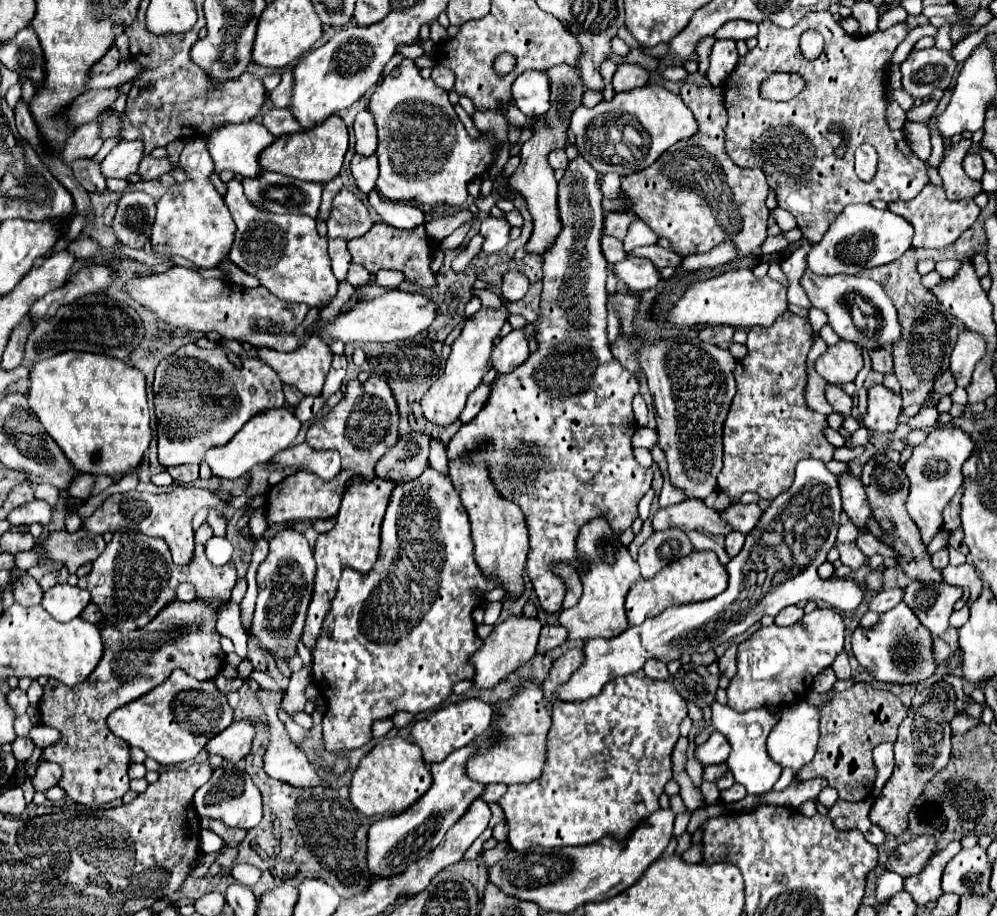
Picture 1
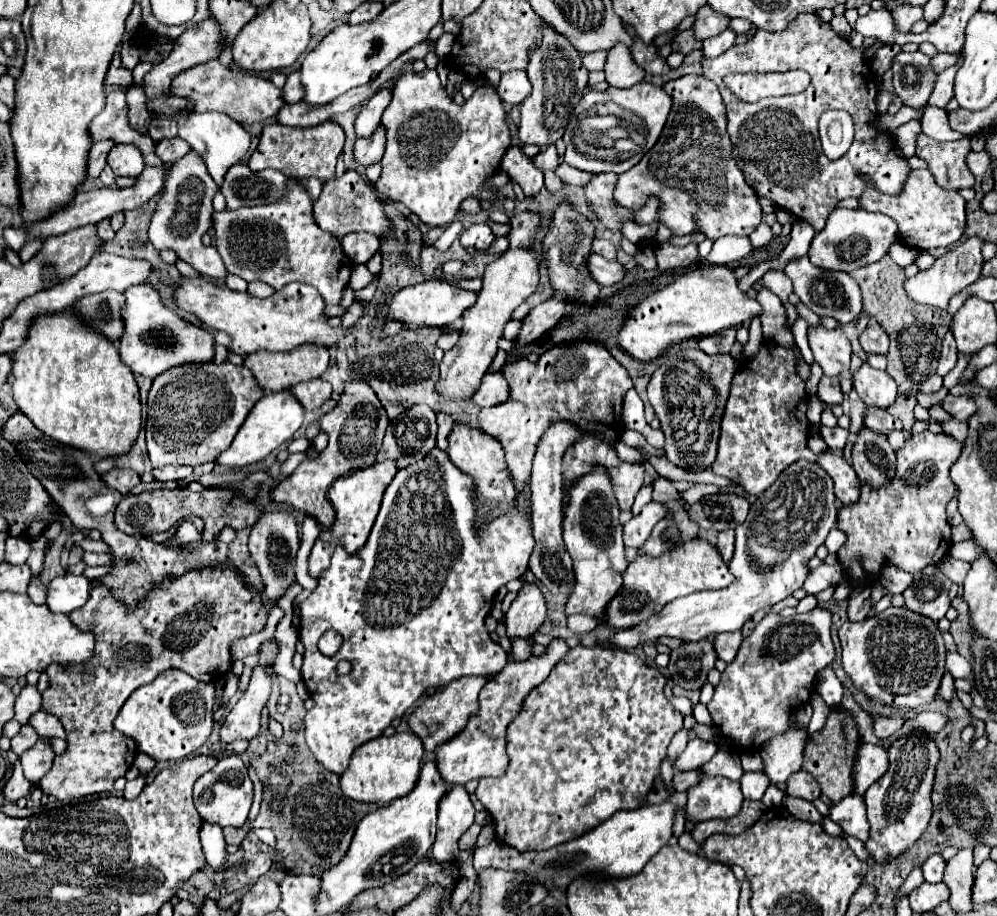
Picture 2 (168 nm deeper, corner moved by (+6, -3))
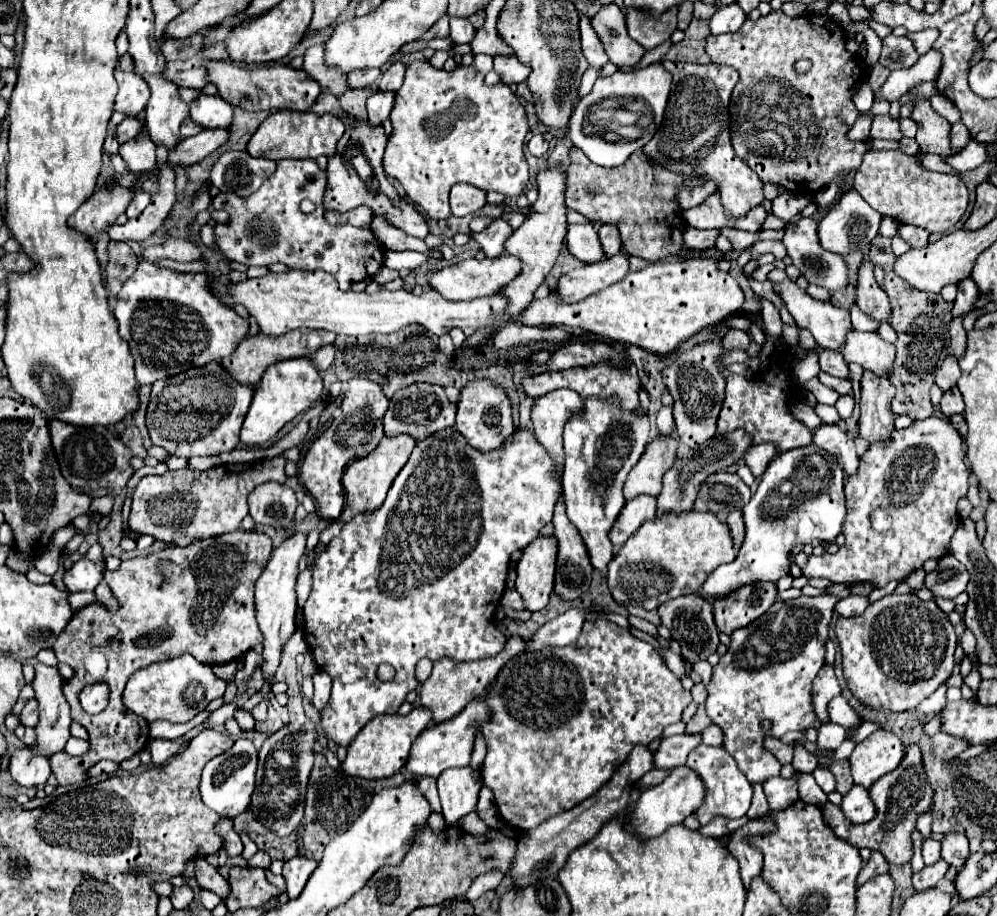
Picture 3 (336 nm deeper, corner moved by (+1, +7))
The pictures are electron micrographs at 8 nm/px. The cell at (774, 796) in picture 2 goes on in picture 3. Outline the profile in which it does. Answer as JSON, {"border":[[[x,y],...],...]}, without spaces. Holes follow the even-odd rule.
{"border":[[[821,594],[775,602],[761,618],[731,634],[727,654],[713,668],[711,682],[707,684],[707,714],[721,726],[725,750],[737,760],[739,770],[751,784],[779,776],[781,770],[781,762],[763,746],[763,718],[773,722],[775,738],[791,730],[813,728],[815,724],[811,684],[825,664],[827,630],[837,600],[835,596]]]}

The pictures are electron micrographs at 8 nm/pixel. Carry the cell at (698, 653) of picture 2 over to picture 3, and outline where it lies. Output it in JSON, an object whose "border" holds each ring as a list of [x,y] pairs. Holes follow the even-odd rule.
{"border":[[[689,594],[689,596],[679,596],[671,602],[665,602],[659,606],[659,616],[661,622],[671,630],[671,638],[675,638],[681,644],[681,656],[689,660],[691,664],[703,658],[709,658],[717,650],[719,644],[719,630],[713,622],[713,606],[711,602],[703,602],[699,594]]]}

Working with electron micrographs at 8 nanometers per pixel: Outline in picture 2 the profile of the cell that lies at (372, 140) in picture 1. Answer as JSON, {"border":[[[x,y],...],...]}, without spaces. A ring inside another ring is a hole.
{"border":[[[378,90],[360,110],[356,122],[354,122],[354,130],[356,130],[356,138],[362,136],[372,136],[374,128],[378,128],[382,112],[386,110],[386,106],[390,104],[390,90]]]}

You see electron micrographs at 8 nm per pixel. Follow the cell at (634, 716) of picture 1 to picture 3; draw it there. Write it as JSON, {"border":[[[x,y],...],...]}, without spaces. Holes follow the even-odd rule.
{"border":[[[597,618],[597,620],[591,620],[591,622],[585,622],[583,624],[583,632],[581,636],[571,644],[571,646],[561,646],[561,648],[551,648],[547,646],[547,650],[533,650],[533,652],[527,652],[523,650],[519,656],[511,658],[501,670],[499,674],[495,676],[491,688],[487,690],[487,696],[485,696],[485,702],[491,710],[491,716],[487,720],[487,724],[481,726],[483,730],[483,736],[485,736],[485,742],[487,742],[487,756],[485,756],[485,762],[481,766],[481,774],[483,774],[483,782],[487,788],[493,790],[495,794],[495,802],[497,802],[497,808],[501,812],[501,818],[517,828],[517,830],[531,830],[535,826],[539,826],[543,820],[559,814],[559,812],[565,812],[565,810],[571,810],[573,806],[577,806],[579,802],[583,802],[585,798],[593,796],[603,784],[609,782],[609,778],[613,776],[615,768],[619,768],[619,764],[625,762],[627,754],[631,752],[631,748],[635,744],[645,744],[649,746],[651,740],[655,740],[657,736],[663,734],[663,728],[669,726],[669,724],[675,724],[681,720],[681,712],[685,710],[685,706],[691,702],[691,694],[689,690],[685,690],[679,682],[679,678],[665,666],[663,658],[659,656],[659,652],[645,640],[633,636],[629,630],[625,628],[619,628],[615,622],[609,622],[609,620],[603,620],[603,618]]]}

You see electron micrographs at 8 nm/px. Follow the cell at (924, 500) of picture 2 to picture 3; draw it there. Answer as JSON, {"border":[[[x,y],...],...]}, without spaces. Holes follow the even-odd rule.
{"border":[[[931,416],[919,422],[913,422],[909,428],[905,430],[895,430],[895,434],[891,434],[889,440],[883,442],[875,442],[869,446],[869,450],[861,456],[861,464],[857,468],[857,472],[853,476],[847,478],[845,484],[845,498],[847,498],[847,518],[845,518],[845,546],[839,548],[837,554],[823,554],[823,556],[815,556],[809,554],[807,566],[803,568],[803,576],[805,578],[827,578],[829,582],[843,582],[847,586],[855,584],[855,582],[869,582],[873,588],[883,588],[889,582],[905,582],[905,578],[909,574],[913,574],[915,570],[919,570],[927,560],[931,558],[943,558],[949,552],[949,542],[951,536],[955,534],[957,526],[959,526],[959,516],[957,516],[957,502],[961,496],[967,494],[967,486],[969,486],[969,466],[965,464],[965,448],[963,448],[963,438],[959,436],[959,432],[953,428],[953,424],[947,418],[939,418],[939,416]]]}

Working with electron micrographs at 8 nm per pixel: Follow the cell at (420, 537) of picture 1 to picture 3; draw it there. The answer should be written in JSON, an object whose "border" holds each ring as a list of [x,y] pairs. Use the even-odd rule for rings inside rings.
{"border":[[[447,428],[441,432],[431,434],[431,438],[425,438],[421,442],[417,442],[417,446],[413,448],[413,454],[409,458],[409,462],[403,466],[403,470],[397,474],[395,482],[391,484],[385,502],[377,508],[377,510],[369,510],[363,514],[357,514],[355,518],[351,518],[341,534],[337,538],[333,538],[323,552],[317,554],[315,558],[315,568],[313,568],[313,586],[311,586],[311,594],[309,600],[303,608],[305,614],[305,638],[307,644],[311,648],[311,654],[317,662],[317,668],[327,672],[333,678],[333,692],[331,692],[331,700],[325,706],[325,710],[321,712],[321,724],[325,734],[335,740],[339,746],[349,746],[349,742],[357,736],[357,732],[375,716],[379,714],[395,714],[399,710],[399,706],[405,702],[407,694],[411,690],[417,688],[417,678],[415,678],[415,664],[421,658],[429,658],[429,660],[439,660],[443,656],[467,662],[467,660],[479,660],[479,658],[487,658],[493,656],[497,652],[503,650],[507,636],[501,634],[491,622],[493,622],[493,614],[501,602],[501,596],[505,592],[505,578],[509,572],[509,562],[511,562],[511,554],[515,550],[525,548],[537,534],[539,530],[551,522],[553,518],[553,510],[555,510],[555,502],[561,496],[561,482],[555,478],[555,460],[551,458],[551,454],[547,454],[547,450],[541,446],[541,442],[535,438],[533,432],[523,430],[523,428],[515,428],[513,436],[509,438],[509,442],[505,442],[499,450],[493,450],[489,454],[481,454],[479,450],[475,450],[473,446],[467,444],[467,440],[455,430],[455,428]],[[379,664],[391,664],[395,668],[395,678],[391,682],[381,682],[377,678],[377,666]]]}

